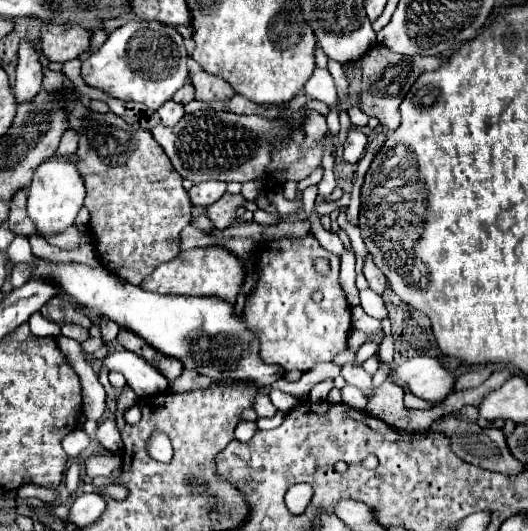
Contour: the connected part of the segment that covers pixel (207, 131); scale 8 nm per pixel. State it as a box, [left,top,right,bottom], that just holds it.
[150,95,312,181]

